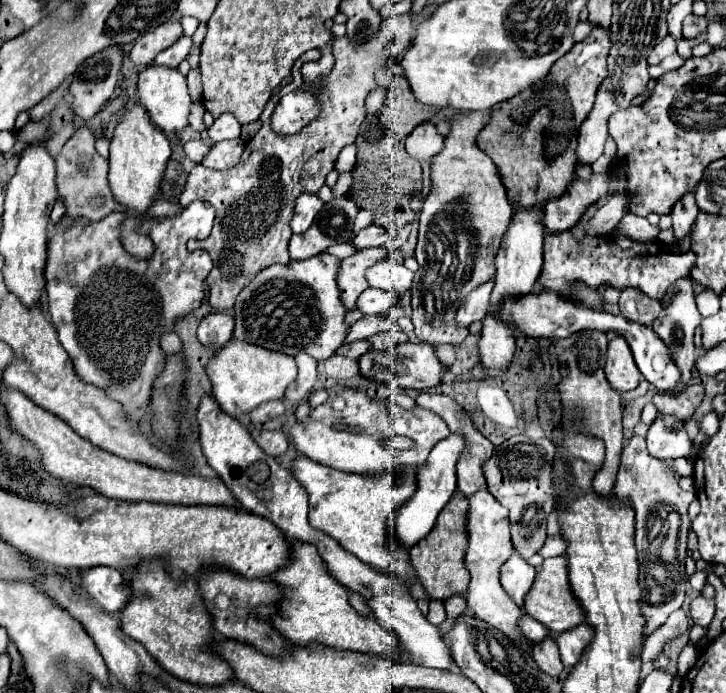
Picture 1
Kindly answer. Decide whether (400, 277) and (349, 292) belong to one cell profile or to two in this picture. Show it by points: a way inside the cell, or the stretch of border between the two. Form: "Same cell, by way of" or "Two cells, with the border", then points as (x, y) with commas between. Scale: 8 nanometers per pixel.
Two cells, with the border (369, 286), (366, 277), (368, 267), (390, 255)

